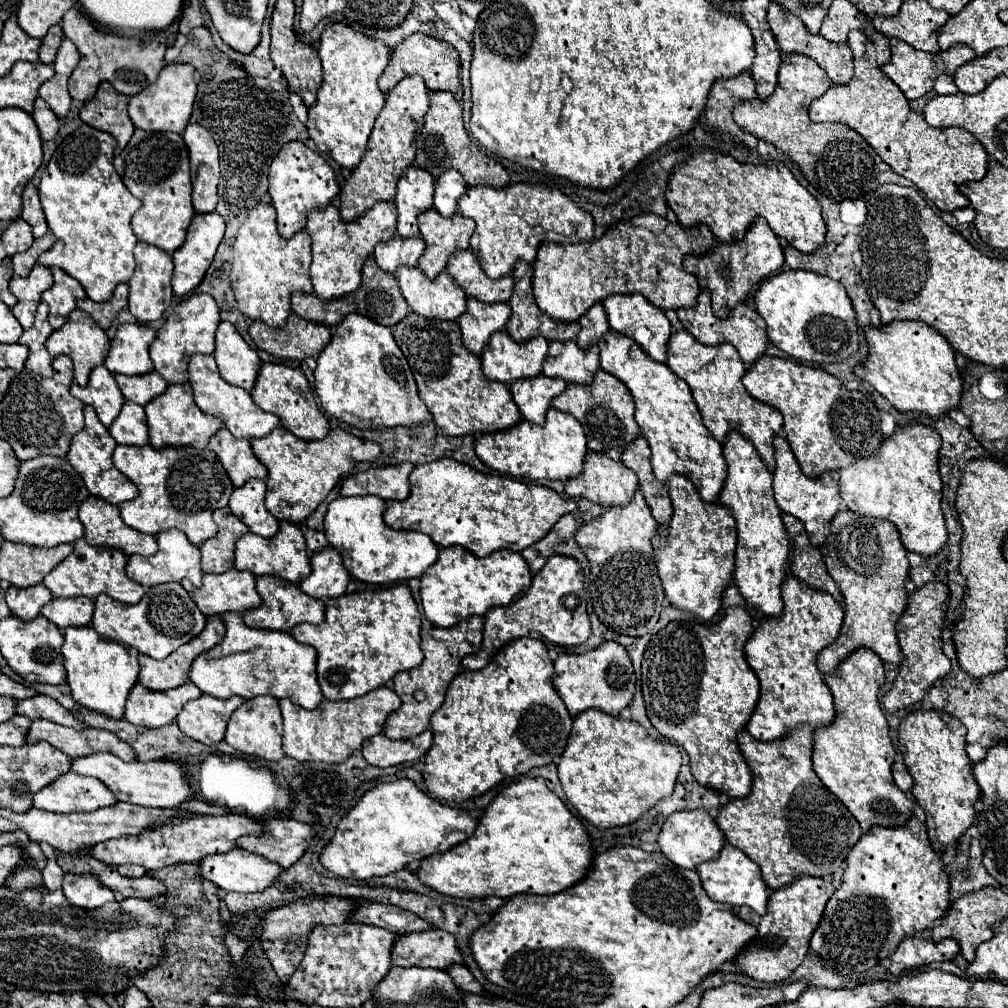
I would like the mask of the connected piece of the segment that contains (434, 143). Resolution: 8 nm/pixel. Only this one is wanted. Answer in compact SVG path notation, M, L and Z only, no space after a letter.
M430 92L430 110L424 118L424 128L416 136L416 148L416 166L432 174L434 178L454 168L464 176L468 186L486 184L494 188L504 188L504 184L509 184L509 175L504 166L482 154L468 138L462 122L462 106L454 100L450 92Z

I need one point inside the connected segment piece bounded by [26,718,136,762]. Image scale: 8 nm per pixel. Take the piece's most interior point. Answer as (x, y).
(73, 742)

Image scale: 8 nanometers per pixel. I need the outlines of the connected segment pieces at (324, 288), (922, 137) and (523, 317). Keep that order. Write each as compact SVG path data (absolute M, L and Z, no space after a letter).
M392 202L376 204L376 208L360 216L360 220L346 224L342 222L338 208L330 204L328 208L320 208L320 212L312 212L312 216L308 216L306 230L312 236L310 274L314 282L314 294L320 300L338 300L360 286L362 264L374 252L376 244L392 240L396 232L396 206Z
M858 30L850 32L848 46L854 52L854 76L852 76L852 80L844 86L830 86L824 96L816 98L810 104L810 120L812 122L842 122L842 124L850 126L852 130L856 130L894 172L898 172L900 176L914 182L914 186L928 200L932 200L938 210L954 212L958 208L966 208L968 198L964 194L960 194L960 186L964 182L974 182L974 180L984 178L986 166L988 166L988 154L986 154L984 146L968 130L962 130L956 126L950 126L950 128L928 126L924 116L916 114L908 106L908 100L902 94L902 90L888 76L884 76L884 72L876 64L876 50L874 50L872 42L866 40L866 36L862 32L858 32Z
M530 276L514 280L514 292L512 292L512 298L508 304L512 308L512 316L508 320L506 332L518 344L532 340L536 336L544 336L546 340L566 342L566 340L576 340L576 336L580 334L578 322L572 322L572 324L554 322L546 314L540 312L540 308L534 302L534 296L532 296L532 278Z

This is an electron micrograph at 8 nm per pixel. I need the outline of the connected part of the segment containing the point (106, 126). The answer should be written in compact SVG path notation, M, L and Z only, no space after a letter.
M102 82L98 86L96 96L90 102L86 102L84 108L80 110L82 122L86 122L92 128L98 128L102 132L108 132L116 138L118 152L124 150L124 146L128 144L128 140L134 134L134 124L130 122L130 116L126 112L128 100L130 98L116 92L112 88L112 84Z

